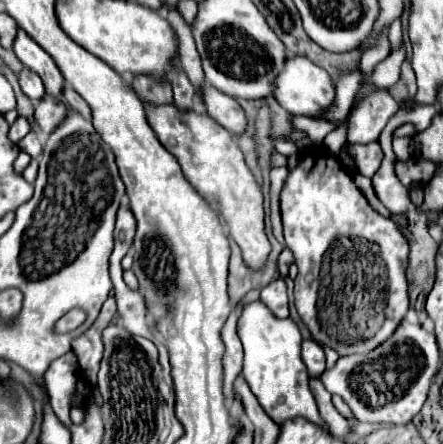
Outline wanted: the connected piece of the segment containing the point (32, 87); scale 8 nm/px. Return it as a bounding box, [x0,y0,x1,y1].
[18,69,46,103]

